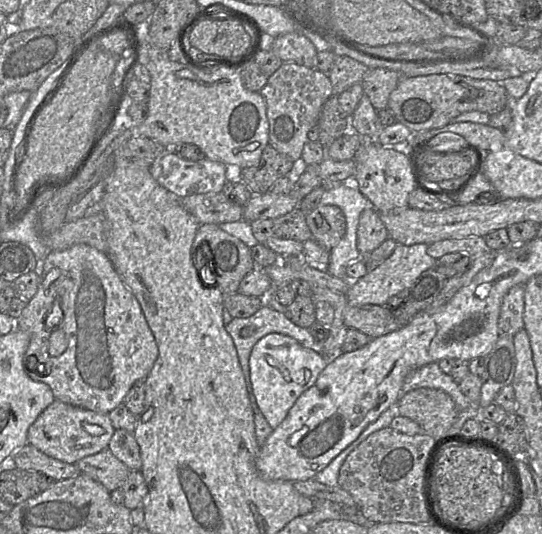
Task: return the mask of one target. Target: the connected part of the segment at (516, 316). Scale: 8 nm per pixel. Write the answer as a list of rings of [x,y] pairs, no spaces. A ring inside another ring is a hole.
[[[525,284],[513,286],[504,296],[498,318],[499,336],[514,336],[524,328]]]

